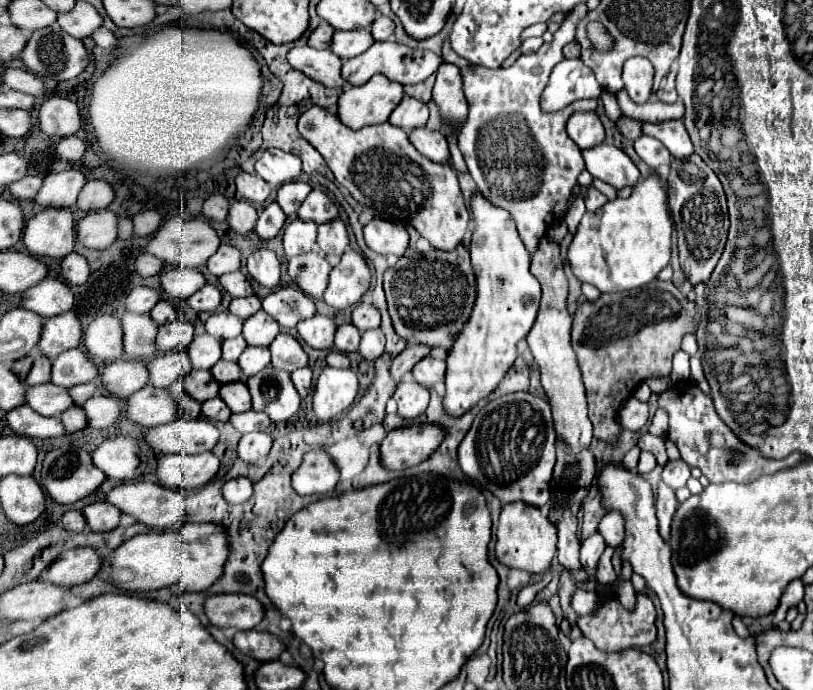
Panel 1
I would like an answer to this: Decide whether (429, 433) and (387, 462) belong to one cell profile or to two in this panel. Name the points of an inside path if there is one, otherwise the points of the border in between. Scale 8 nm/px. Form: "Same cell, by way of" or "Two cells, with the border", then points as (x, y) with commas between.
Same cell, by way of (408, 450)

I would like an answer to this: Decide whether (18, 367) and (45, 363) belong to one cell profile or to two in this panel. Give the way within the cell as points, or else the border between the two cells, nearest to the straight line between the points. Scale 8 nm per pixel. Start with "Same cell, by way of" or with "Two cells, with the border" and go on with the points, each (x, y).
Two cells, with the border (24, 381), (27, 379), (27, 376), (31, 371), (34, 362), (34, 356)

